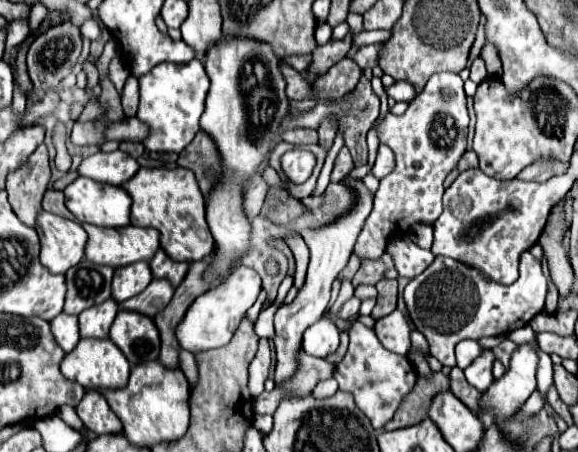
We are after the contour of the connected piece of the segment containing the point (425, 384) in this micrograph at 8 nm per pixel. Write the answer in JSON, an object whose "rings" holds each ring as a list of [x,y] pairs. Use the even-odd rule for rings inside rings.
{"rings":[[[432,373],[430,377],[418,377],[414,389],[404,397],[392,421],[384,425],[384,431],[394,431],[420,423],[426,417],[432,395],[436,395],[436,391],[444,391],[444,387],[450,387],[450,379],[446,373]]]}

